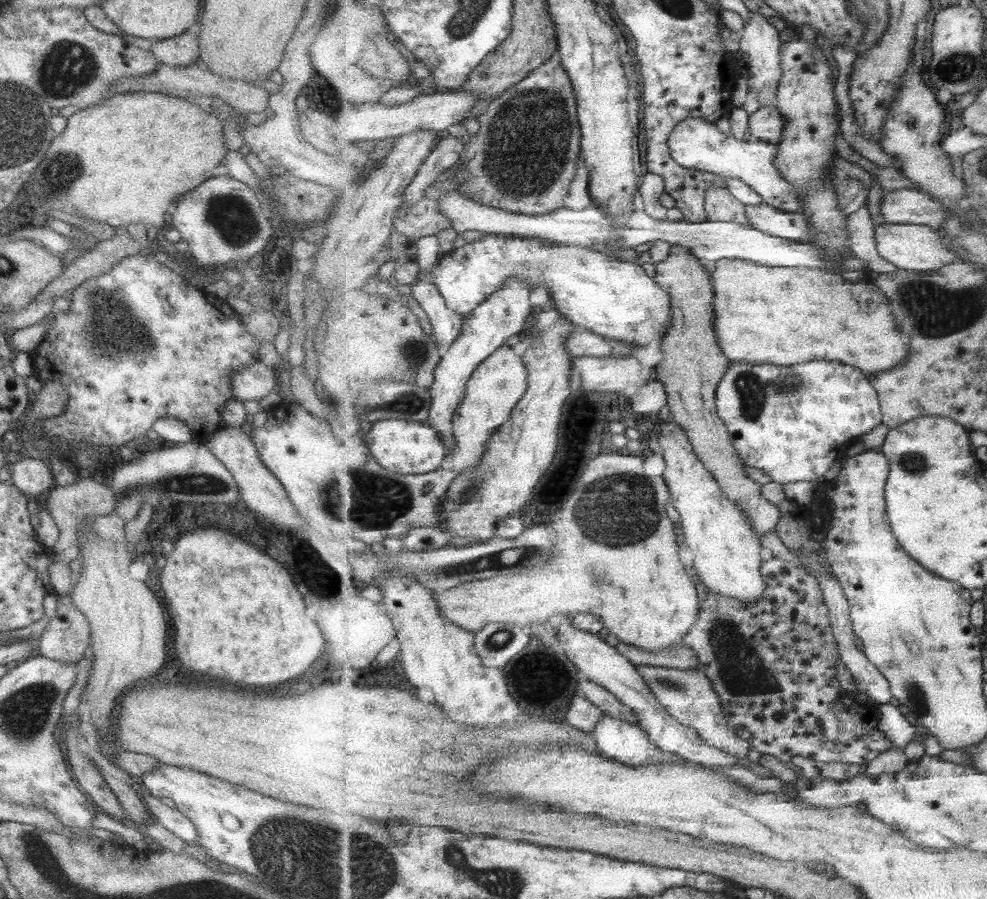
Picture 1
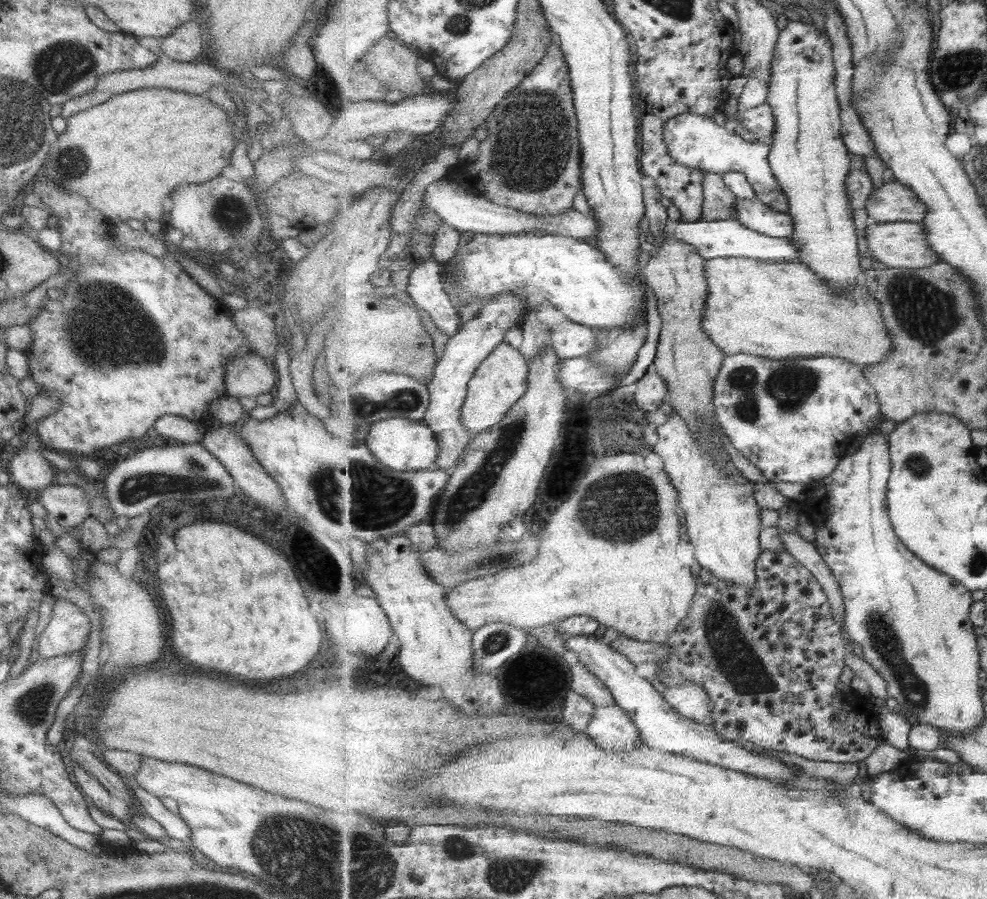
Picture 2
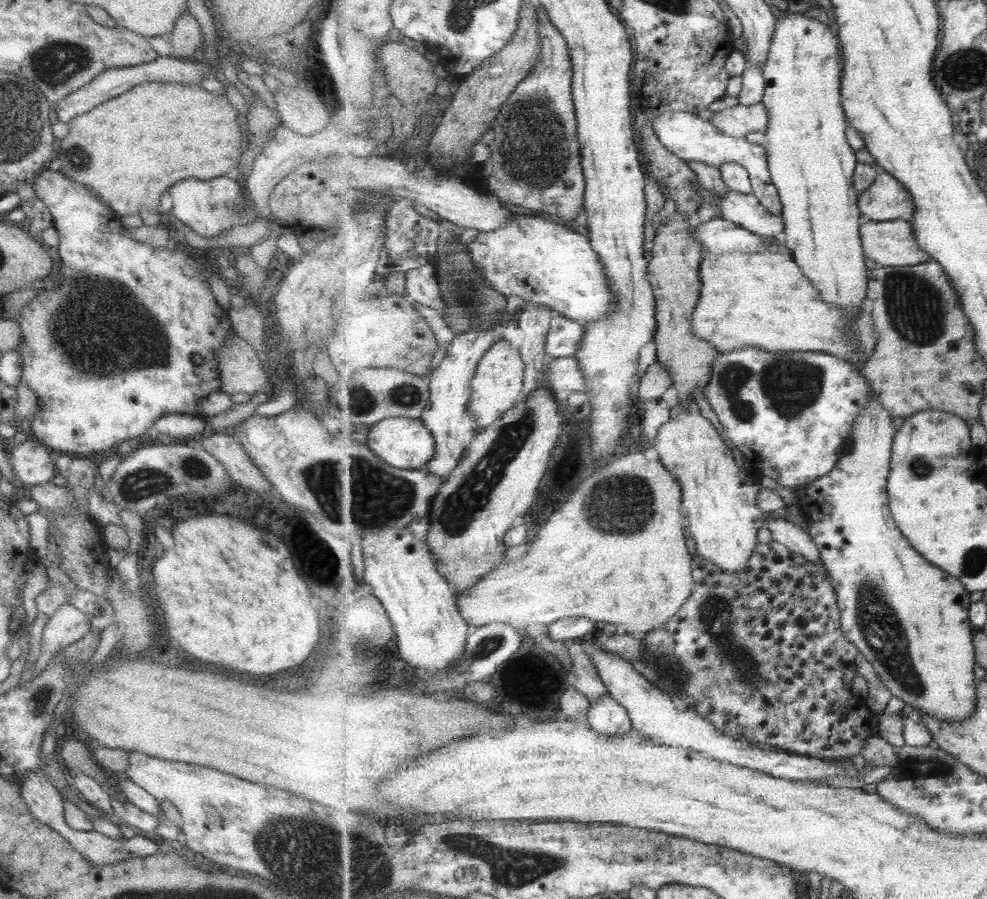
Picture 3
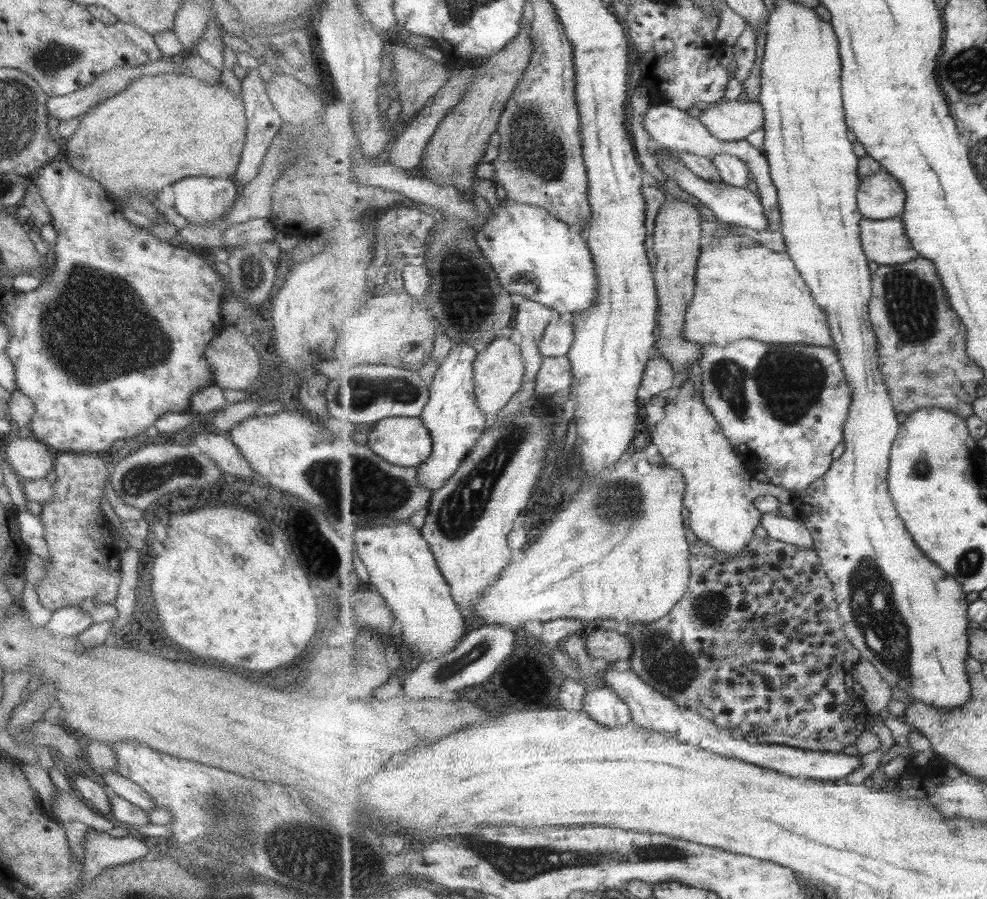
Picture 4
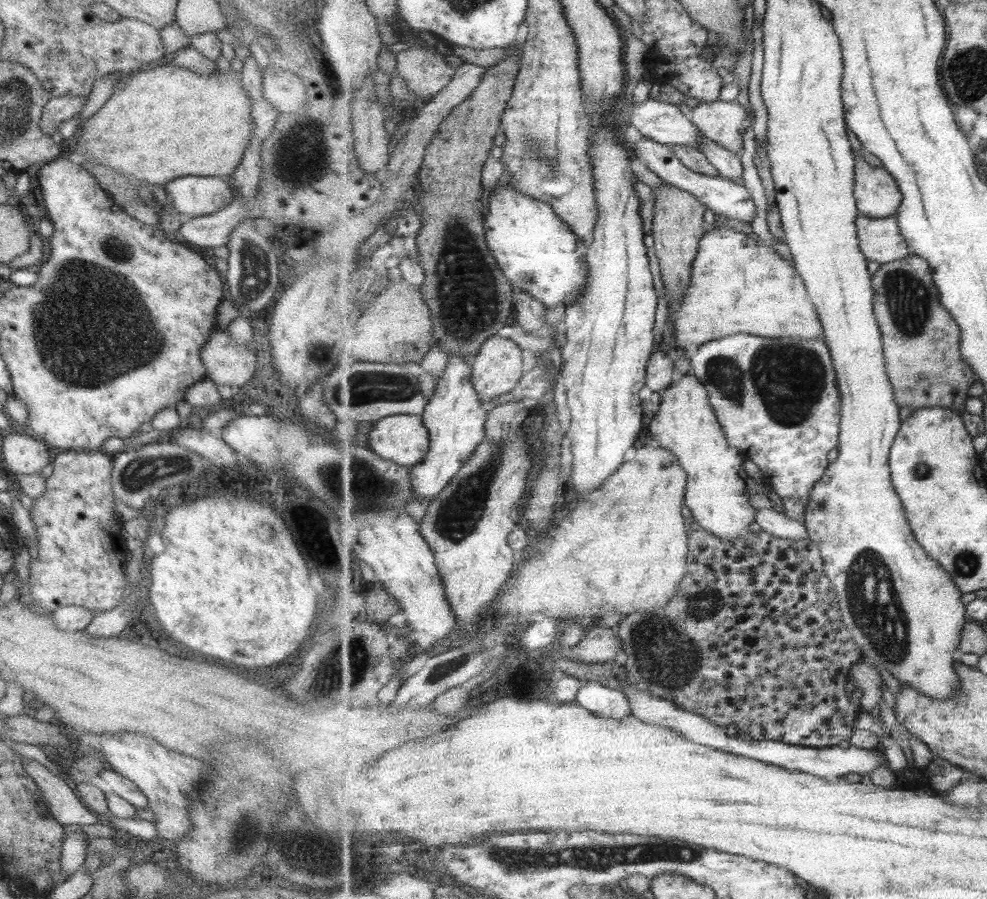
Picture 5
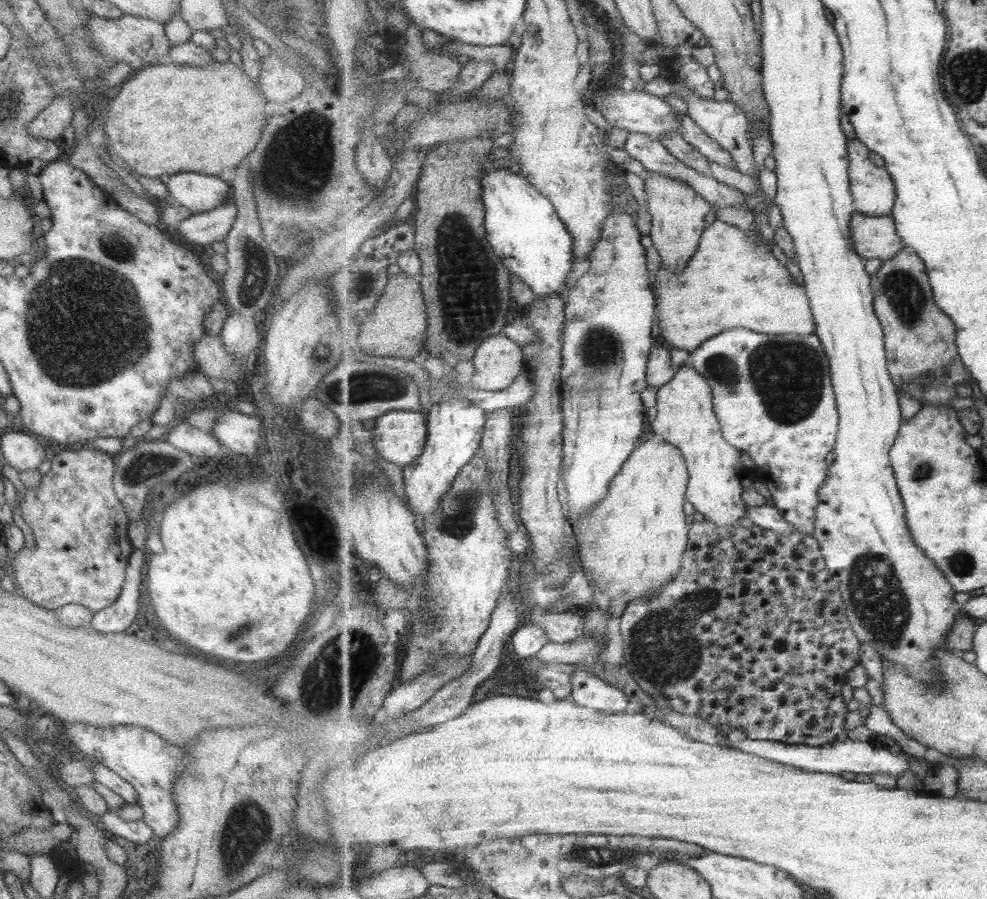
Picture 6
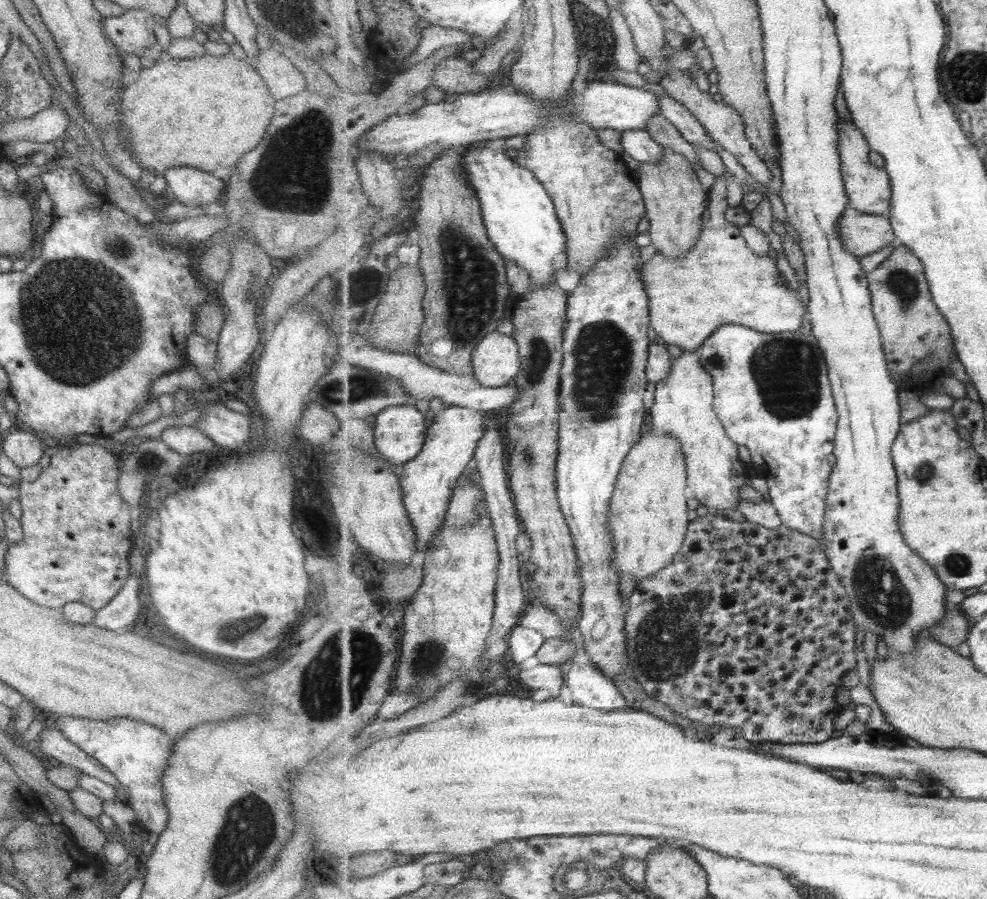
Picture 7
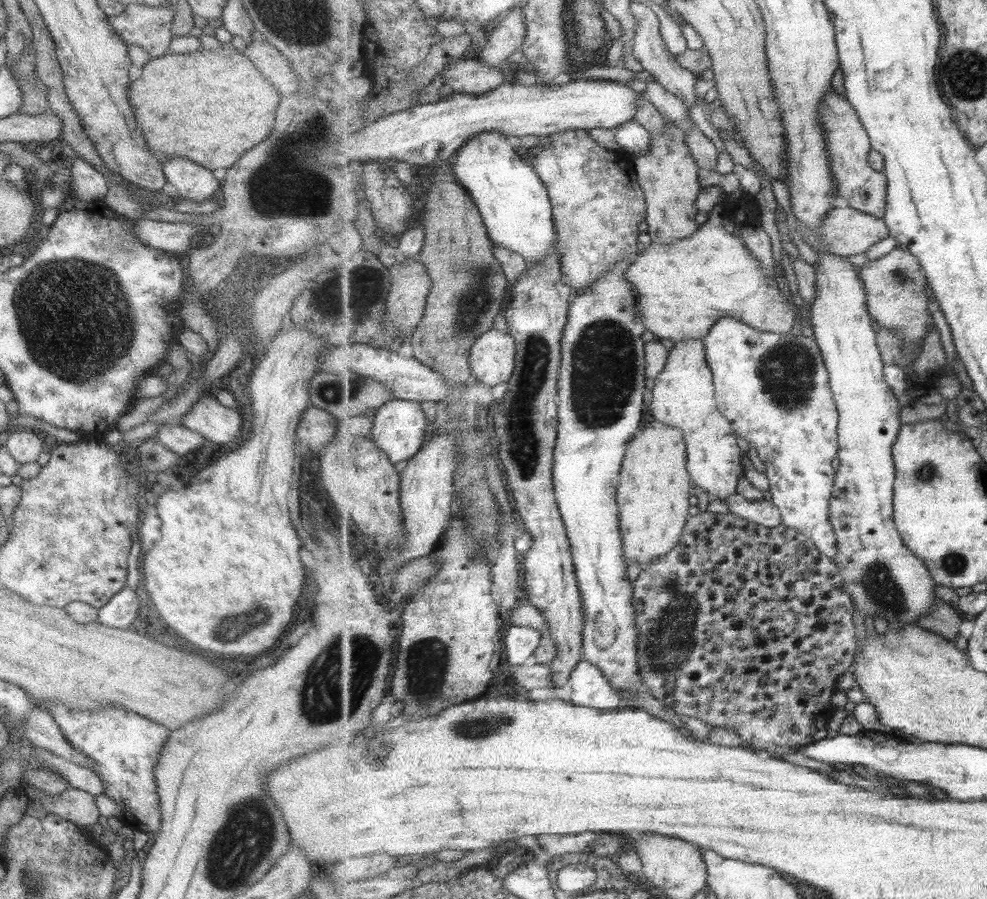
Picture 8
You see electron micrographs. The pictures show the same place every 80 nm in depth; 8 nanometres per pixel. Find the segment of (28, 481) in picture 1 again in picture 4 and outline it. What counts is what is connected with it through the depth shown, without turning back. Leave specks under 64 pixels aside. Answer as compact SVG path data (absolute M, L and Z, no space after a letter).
M14 433L5 446L5 462L19 479L38 479L53 469L52 450L33 437L19 438Z

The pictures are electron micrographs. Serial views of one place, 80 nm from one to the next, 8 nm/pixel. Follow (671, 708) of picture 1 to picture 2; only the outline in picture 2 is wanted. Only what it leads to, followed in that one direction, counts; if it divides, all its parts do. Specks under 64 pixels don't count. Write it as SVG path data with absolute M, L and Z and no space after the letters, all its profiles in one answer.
M658 671L651 677L651 680L661 688L663 696L678 710L679 714L714 726L713 719L711 719L710 696L702 686L697 686L694 682L681 686L666 686L662 680L658 680Z

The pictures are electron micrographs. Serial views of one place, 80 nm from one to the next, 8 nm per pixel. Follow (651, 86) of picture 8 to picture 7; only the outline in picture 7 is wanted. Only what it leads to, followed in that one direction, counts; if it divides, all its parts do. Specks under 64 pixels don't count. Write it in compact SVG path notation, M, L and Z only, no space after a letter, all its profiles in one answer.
M671 95L659 97L658 101L660 113L681 131L687 142L704 146L716 153L715 144L709 138L707 129L682 102L676 101Z

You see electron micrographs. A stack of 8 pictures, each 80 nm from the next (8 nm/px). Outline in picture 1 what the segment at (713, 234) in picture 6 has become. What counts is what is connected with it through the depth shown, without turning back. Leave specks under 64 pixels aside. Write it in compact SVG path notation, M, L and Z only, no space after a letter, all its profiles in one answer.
M721 259L712 265L712 283L716 291L716 322L715 329L721 350L732 361L741 361L750 365L774 364L791 366L802 362L811 362L814 360L834 360L841 361L845 364L859 367L868 376L875 373L889 372L893 367L901 365L908 357L909 346L907 346L908 338L903 338L901 332L897 330L894 316L889 299L880 291L880 287L874 283L853 283L843 278L841 273L829 272L822 268L807 267L770 267L763 266L751 261Z

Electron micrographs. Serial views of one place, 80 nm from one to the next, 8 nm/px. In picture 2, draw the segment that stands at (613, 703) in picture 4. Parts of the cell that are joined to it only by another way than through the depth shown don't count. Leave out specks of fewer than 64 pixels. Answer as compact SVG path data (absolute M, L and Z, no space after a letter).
M619 705L596 707L586 733L605 750L632 751L642 741L637 725Z

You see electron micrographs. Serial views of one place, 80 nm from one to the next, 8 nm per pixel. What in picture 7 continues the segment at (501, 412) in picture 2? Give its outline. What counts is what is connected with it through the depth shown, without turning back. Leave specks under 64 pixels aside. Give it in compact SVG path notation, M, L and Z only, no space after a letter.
M493 331L473 351L474 375L483 386L505 387L520 372L520 347L513 336Z

